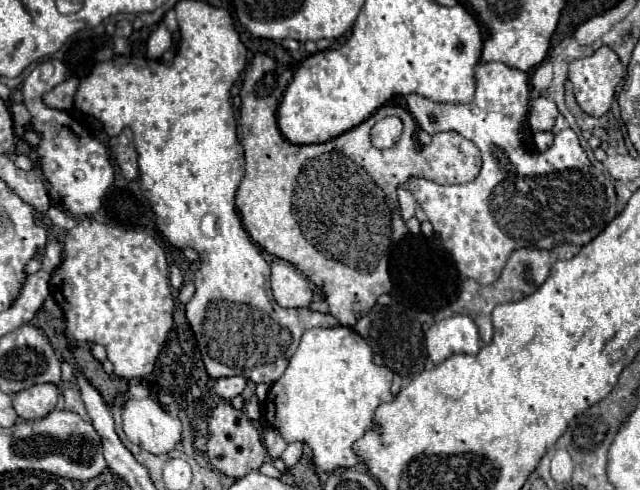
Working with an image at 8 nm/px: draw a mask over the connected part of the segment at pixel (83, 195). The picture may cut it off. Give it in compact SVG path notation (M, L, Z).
M47 60L25 78L23 82L23 102L33 116L33 128L39 132L39 170L49 180L49 184L63 196L63 206L69 214L93 214L101 208L101 200L107 188L113 184L113 166L109 160L109 150L89 132L77 124L67 112L45 108L41 96L65 80L65 64L59 60Z

